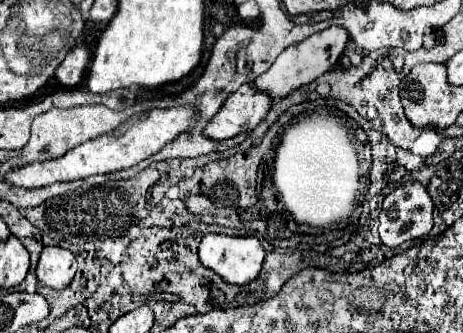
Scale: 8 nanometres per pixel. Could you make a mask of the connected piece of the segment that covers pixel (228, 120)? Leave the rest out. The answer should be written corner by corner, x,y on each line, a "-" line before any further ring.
242,85
226,97
222,109
202,129
202,135
222,141
244,131
250,133
266,117
270,105
272,99
266,93
252,89
252,85

